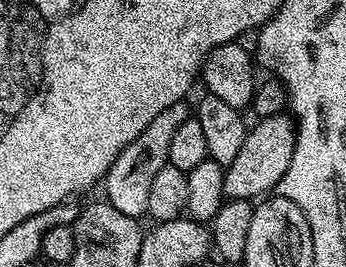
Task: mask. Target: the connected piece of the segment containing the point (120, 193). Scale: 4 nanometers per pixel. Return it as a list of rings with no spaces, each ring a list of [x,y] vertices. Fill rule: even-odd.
[[[183,101],[176,105],[168,105],[168,109],[164,109],[164,113],[155,117],[148,129],[144,129],[144,133],[140,133],[140,137],[136,137],[136,141],[129,143],[120,153],[120,157],[112,161],[104,180],[104,199],[116,209],[120,209],[120,213],[133,219],[146,215],[152,180],[156,178],[156,173],[160,173],[160,169],[164,169],[164,165],[170,162],[168,149],[172,146],[172,137],[176,129],[180,129],[180,125],[184,125],[184,121],[191,118],[192,107],[188,104],[189,102]]]

